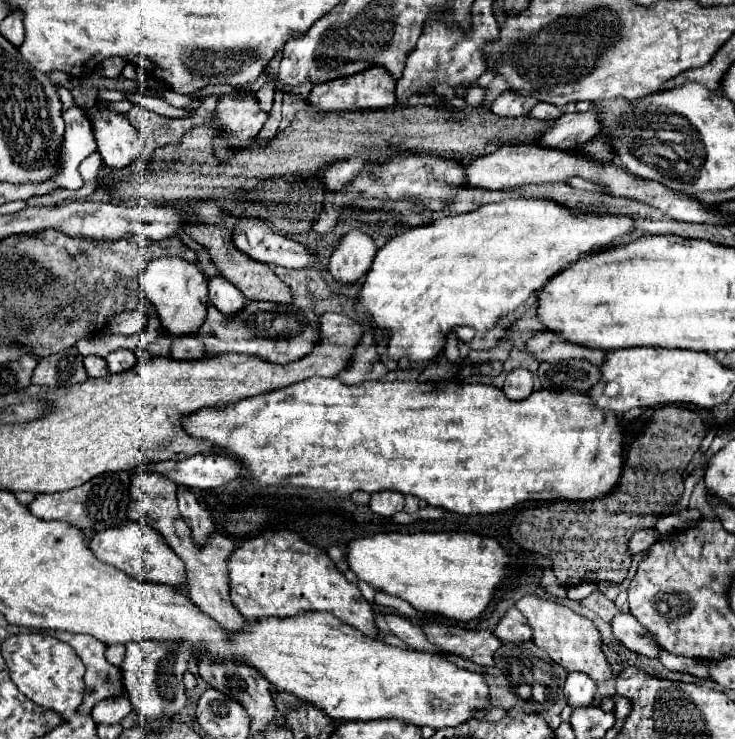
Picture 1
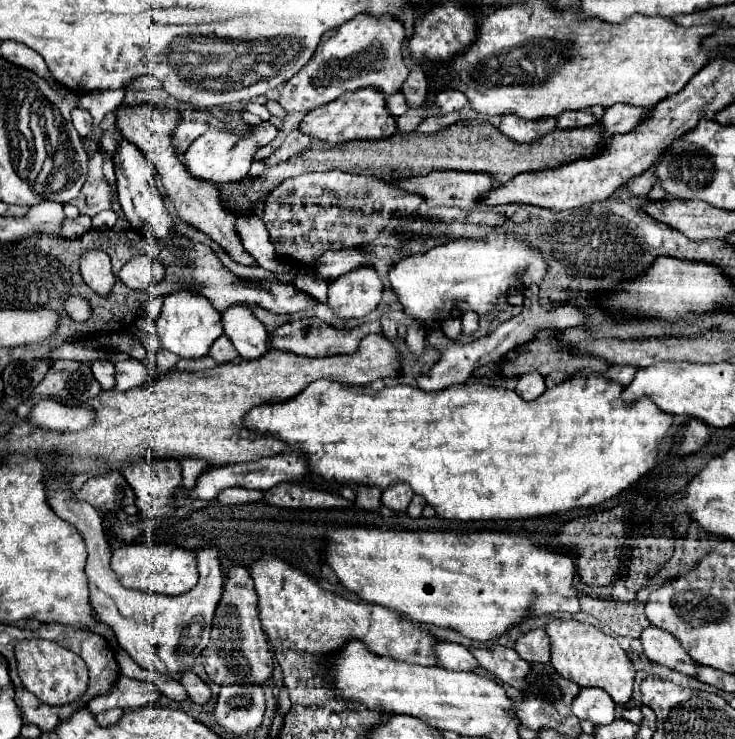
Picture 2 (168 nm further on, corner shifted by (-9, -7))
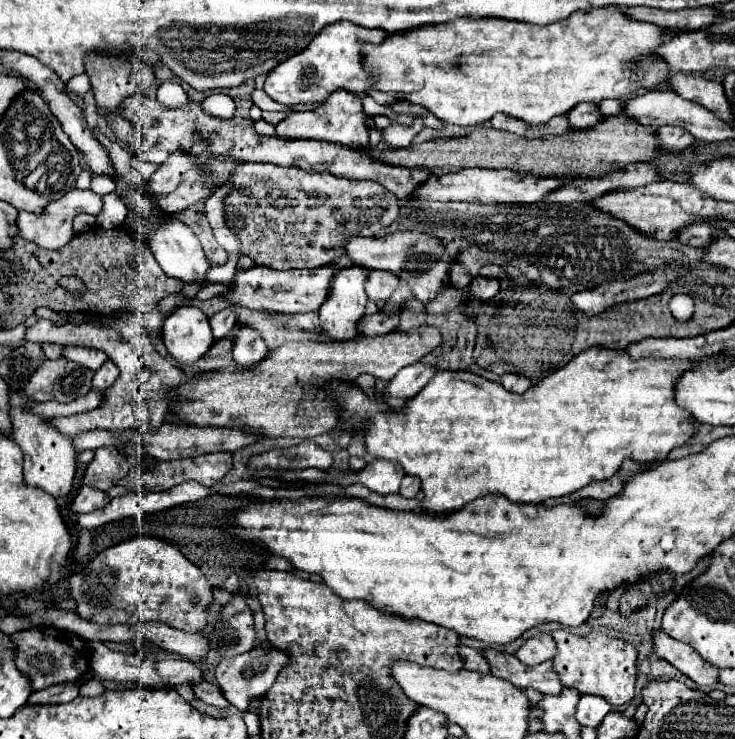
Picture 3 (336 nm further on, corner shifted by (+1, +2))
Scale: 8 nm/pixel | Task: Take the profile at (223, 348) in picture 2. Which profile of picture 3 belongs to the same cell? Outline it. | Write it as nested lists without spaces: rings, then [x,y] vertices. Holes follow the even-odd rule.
[[[225,308],[225,310],[217,312],[217,314],[211,318],[213,336],[215,336],[217,340],[225,338],[225,336],[227,336],[227,332],[231,332],[235,324],[237,324],[237,314],[235,314],[231,308]]]

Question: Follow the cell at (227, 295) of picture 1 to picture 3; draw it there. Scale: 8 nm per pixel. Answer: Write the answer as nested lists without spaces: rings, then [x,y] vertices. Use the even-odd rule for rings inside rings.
[[[237,324],[233,340],[233,360],[239,364],[239,368],[251,368],[259,360],[263,360],[267,352],[267,344],[253,326]]]

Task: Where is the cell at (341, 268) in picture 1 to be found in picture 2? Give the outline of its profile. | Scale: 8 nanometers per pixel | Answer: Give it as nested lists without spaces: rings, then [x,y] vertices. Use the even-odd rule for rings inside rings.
[[[355,269],[329,283],[327,301],[339,319],[359,319],[369,315],[383,295],[383,283],[375,269]]]

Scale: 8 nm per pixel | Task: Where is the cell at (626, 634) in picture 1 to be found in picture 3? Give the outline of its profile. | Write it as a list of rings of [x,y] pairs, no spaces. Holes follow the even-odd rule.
[[[663,630],[653,634],[653,652],[667,660],[669,664],[673,664],[679,672],[689,676],[699,686],[717,684],[719,670],[713,668],[713,664],[705,662],[701,656],[697,656],[697,652],[689,644],[673,640]]]

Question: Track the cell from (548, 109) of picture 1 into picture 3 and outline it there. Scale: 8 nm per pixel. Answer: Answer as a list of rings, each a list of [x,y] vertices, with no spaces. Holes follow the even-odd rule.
[[[579,104],[573,108],[573,112],[565,114],[565,120],[569,120],[573,128],[593,128],[601,118],[603,114],[599,112],[597,104]]]

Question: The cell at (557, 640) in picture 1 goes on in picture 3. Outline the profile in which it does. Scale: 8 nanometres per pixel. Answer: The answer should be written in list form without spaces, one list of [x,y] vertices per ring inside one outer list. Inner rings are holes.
[[[555,630],[551,636],[557,644],[557,656],[553,658],[553,668],[557,668],[557,674],[561,676],[561,682],[567,688],[575,688],[581,694],[603,696],[613,706],[621,706],[635,696],[637,650],[633,644],[597,632],[593,632],[589,638],[589,636],[577,636],[567,630]]]

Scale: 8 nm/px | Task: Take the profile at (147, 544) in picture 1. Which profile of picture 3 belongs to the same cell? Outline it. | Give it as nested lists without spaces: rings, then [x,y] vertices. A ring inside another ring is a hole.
[[[143,536],[119,542],[97,554],[85,568],[85,574],[71,576],[71,598],[77,600],[77,614],[97,624],[131,624],[141,626],[151,620],[161,620],[185,632],[199,632],[205,626],[205,612],[211,604],[211,584],[201,570],[191,564],[175,544],[159,538]]]

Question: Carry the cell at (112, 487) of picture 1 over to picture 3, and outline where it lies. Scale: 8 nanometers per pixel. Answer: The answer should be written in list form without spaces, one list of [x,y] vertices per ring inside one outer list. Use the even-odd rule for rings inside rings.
[[[105,446],[97,448],[93,462],[87,466],[83,484],[93,486],[97,490],[109,490],[113,488],[121,478],[127,476],[127,472],[133,468],[135,462],[127,460],[123,454],[119,454],[117,448]]]

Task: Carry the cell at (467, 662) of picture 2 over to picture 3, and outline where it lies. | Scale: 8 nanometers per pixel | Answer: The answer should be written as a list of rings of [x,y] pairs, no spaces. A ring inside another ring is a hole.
[[[463,644],[457,646],[457,648],[459,648],[459,656],[463,660],[463,668],[475,670],[475,672],[481,672],[481,674],[487,674],[489,672],[489,664],[485,662],[485,658],[483,658],[483,654],[479,650],[465,648]]]

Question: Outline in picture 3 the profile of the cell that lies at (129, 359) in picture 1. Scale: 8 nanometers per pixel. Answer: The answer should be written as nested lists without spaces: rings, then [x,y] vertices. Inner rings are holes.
[[[107,360],[93,376],[93,388],[103,390],[109,388],[109,384],[113,384],[113,380],[117,380],[117,364],[113,364],[113,360]]]

